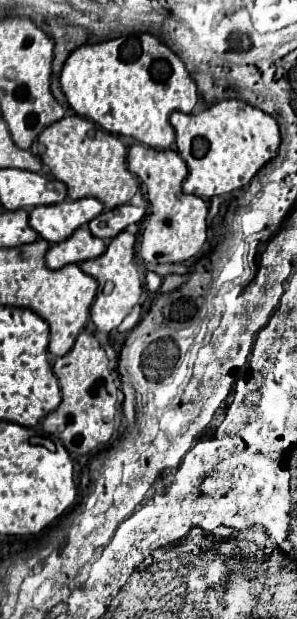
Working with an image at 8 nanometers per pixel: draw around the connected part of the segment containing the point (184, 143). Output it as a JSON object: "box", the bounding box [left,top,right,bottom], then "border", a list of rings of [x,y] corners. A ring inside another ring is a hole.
{"box":[170,99,280,199],"border":[[[236,99],[220,101],[196,115],[172,113],[170,123],[176,131],[176,149],[188,165],[188,177],[184,179],[182,191],[202,199],[248,185],[250,179],[278,155],[280,129],[276,119]]]}

